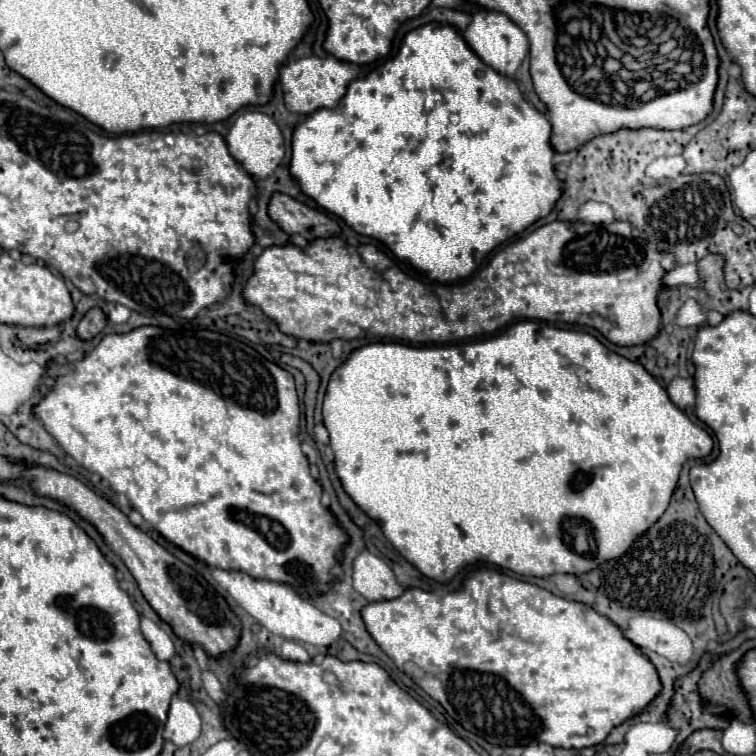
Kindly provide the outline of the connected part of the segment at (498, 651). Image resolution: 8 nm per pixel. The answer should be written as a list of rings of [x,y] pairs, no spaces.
[[[495,569],[471,571],[463,579],[461,589],[451,591],[447,595],[435,595],[435,593],[417,589],[417,587],[407,587],[405,593],[399,595],[397,599],[367,603],[361,609],[361,617],[363,617],[363,623],[369,631],[369,635],[393,659],[393,663],[401,671],[405,671],[427,695],[431,695],[435,701],[439,701],[445,707],[445,711],[457,723],[461,723],[467,731],[487,739],[489,743],[495,743],[495,745],[527,745],[529,741],[545,741],[547,745],[563,747],[563,749],[591,747],[591,745],[601,743],[615,725],[619,725],[625,719],[633,717],[635,713],[643,711],[651,703],[651,699],[661,691],[661,681],[659,681],[659,675],[657,675],[653,663],[639,651],[639,647],[635,647],[631,641],[625,641],[623,631],[617,625],[613,625],[607,617],[599,615],[597,611],[593,611],[591,607],[587,607],[583,603],[575,603],[575,601],[557,597],[547,589],[541,589],[541,587],[531,585],[527,581],[513,579],[513,577],[499,573]]]

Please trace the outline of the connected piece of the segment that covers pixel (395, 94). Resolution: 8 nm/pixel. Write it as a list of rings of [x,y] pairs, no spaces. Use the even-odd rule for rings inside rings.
[[[427,23],[423,27],[409,31],[403,37],[401,47],[393,59],[375,67],[365,77],[353,79],[347,85],[347,93],[339,99],[337,107],[317,109],[315,113],[307,115],[307,119],[301,125],[295,127],[289,173],[299,183],[301,191],[307,197],[311,197],[325,211],[341,217],[353,231],[383,243],[397,259],[407,259],[415,269],[427,273],[429,279],[447,283],[447,281],[471,277],[495,247],[499,247],[501,243],[505,243],[507,239],[521,233],[537,219],[543,219],[553,211],[557,197],[561,197],[561,181],[555,177],[555,169],[553,169],[555,151],[549,145],[549,137],[551,137],[551,125],[547,117],[523,99],[513,79],[487,67],[469,49],[469,45],[465,45],[465,39],[457,29],[441,23]],[[477,71],[483,71],[483,77],[477,77]]]

